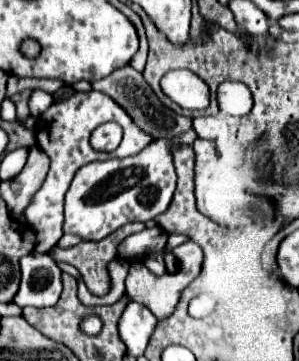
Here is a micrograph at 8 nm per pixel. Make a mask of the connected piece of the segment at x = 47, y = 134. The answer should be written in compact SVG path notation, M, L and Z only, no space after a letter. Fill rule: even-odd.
M92 89L90 93L76 93L70 99L52 103L52 107L40 117L40 123L36 127L36 141L38 141L38 147L44 153L48 153L48 157L52 159L52 165L50 165L50 171L48 171L48 177L42 189L34 195L32 205L24 211L24 217L26 217L26 223L32 227L32 231L36 233L36 251L48 253L62 237L64 195L68 191L68 185L74 173L90 161L104 161L104 159L114 159L114 157L136 155L152 141L152 137L148 137L148 133L144 133L112 97ZM106 121L116 121L124 129L122 143L112 153L102 153L90 147L90 133Z

